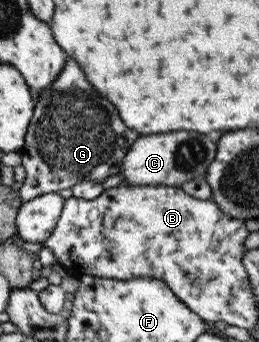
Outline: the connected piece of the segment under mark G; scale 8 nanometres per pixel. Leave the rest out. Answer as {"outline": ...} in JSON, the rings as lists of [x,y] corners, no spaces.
{"outline":[[[67,59],[54,83],[35,99],[34,113],[20,151],[26,169],[26,179],[18,192],[20,199],[24,203],[36,196],[72,188],[83,179],[101,183],[119,174],[123,159],[137,138],[139,134],[121,122],[115,106],[101,98],[87,82],[79,64]]]}

